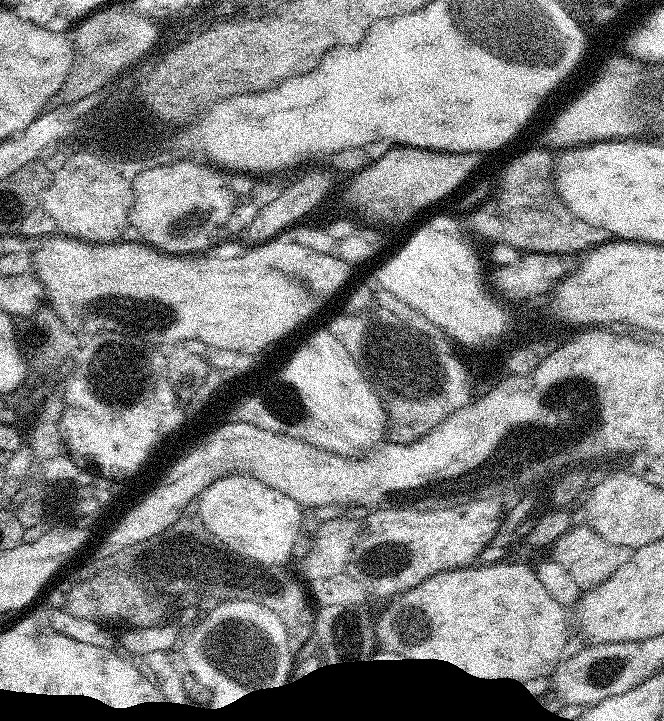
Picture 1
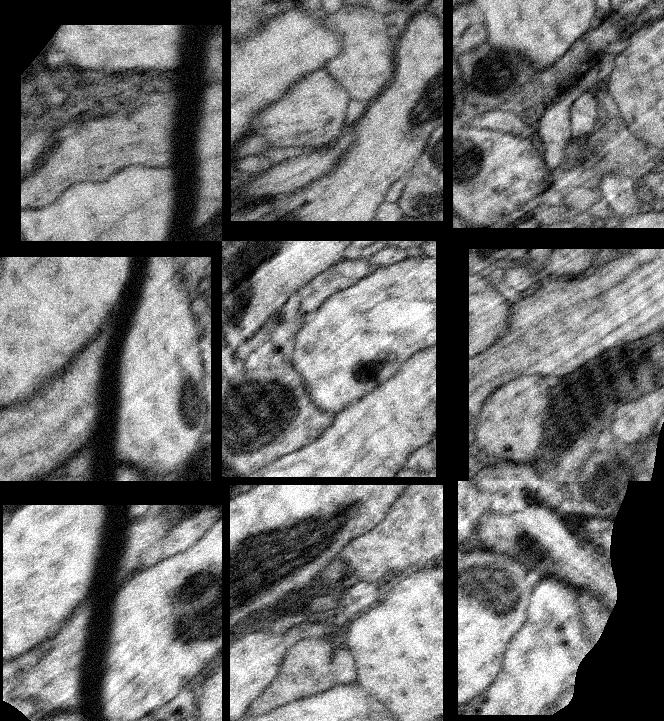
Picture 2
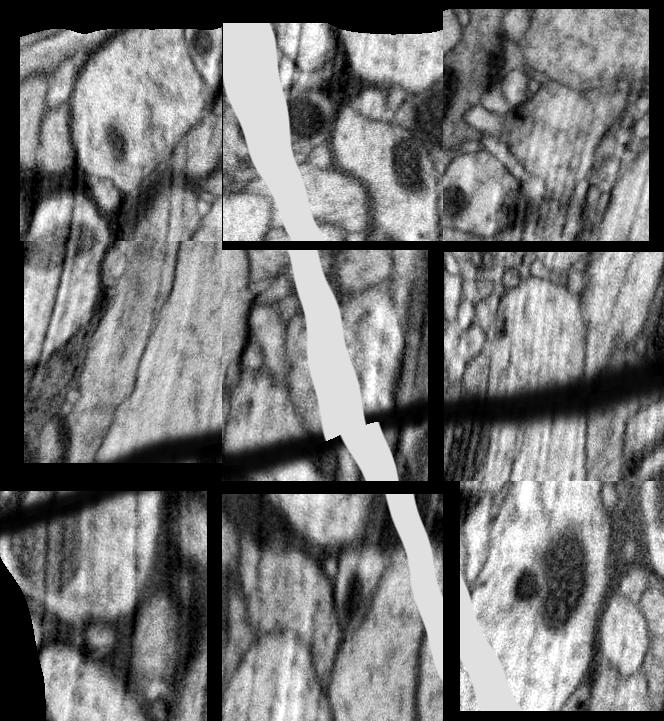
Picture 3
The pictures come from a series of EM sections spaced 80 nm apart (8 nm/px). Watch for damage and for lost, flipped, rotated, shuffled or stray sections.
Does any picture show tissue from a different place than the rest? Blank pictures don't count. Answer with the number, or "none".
none

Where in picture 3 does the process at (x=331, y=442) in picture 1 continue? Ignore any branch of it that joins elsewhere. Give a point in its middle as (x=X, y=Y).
(x=536, y=348)

